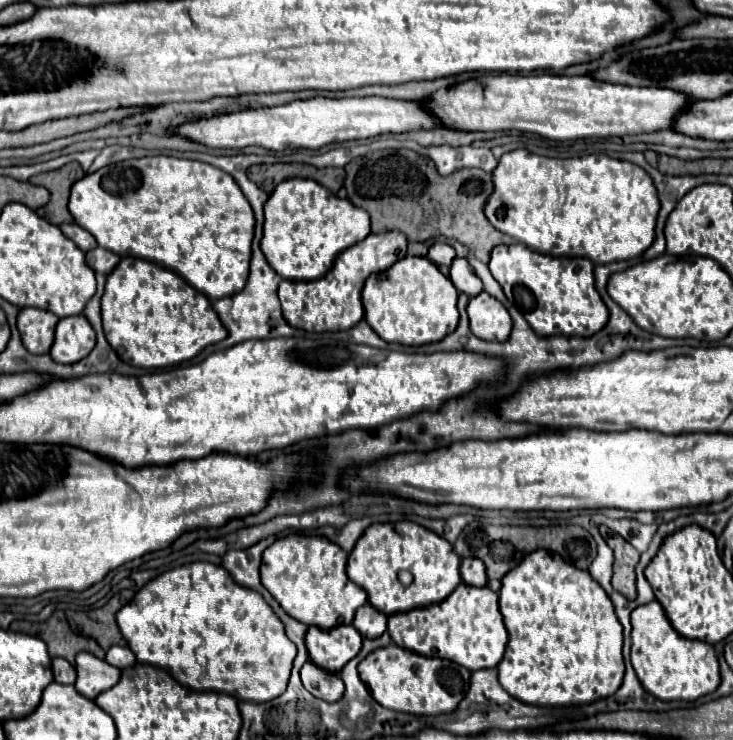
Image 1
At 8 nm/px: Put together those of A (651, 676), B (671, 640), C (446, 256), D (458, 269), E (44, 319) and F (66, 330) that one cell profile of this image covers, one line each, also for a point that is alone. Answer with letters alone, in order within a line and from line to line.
A B
C
D
E
F

